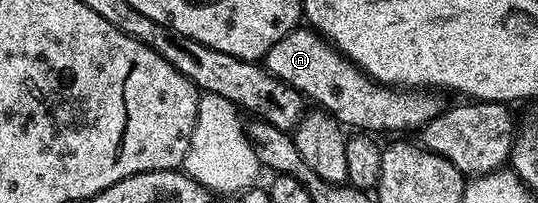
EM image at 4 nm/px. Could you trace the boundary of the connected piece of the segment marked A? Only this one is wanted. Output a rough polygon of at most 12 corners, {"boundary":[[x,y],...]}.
{"boundary":[[314,29],[265,68],[359,132],[415,130],[434,93],[380,84]]}

